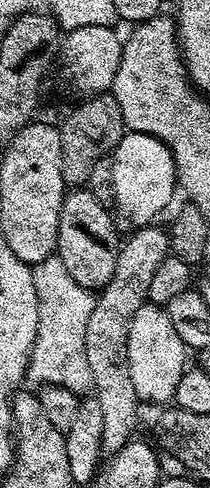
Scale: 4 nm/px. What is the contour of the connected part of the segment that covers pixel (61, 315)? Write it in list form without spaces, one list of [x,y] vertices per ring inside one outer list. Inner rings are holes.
[[[57,255],[44,257],[33,266],[33,287],[37,287],[39,300],[39,333],[35,336],[35,345],[31,348],[29,373],[43,385],[60,385],[79,395],[92,388],[89,359],[85,357],[85,329],[89,327],[89,315],[93,315],[96,294],[90,289],[81,287],[69,271],[65,271],[65,263]]]

